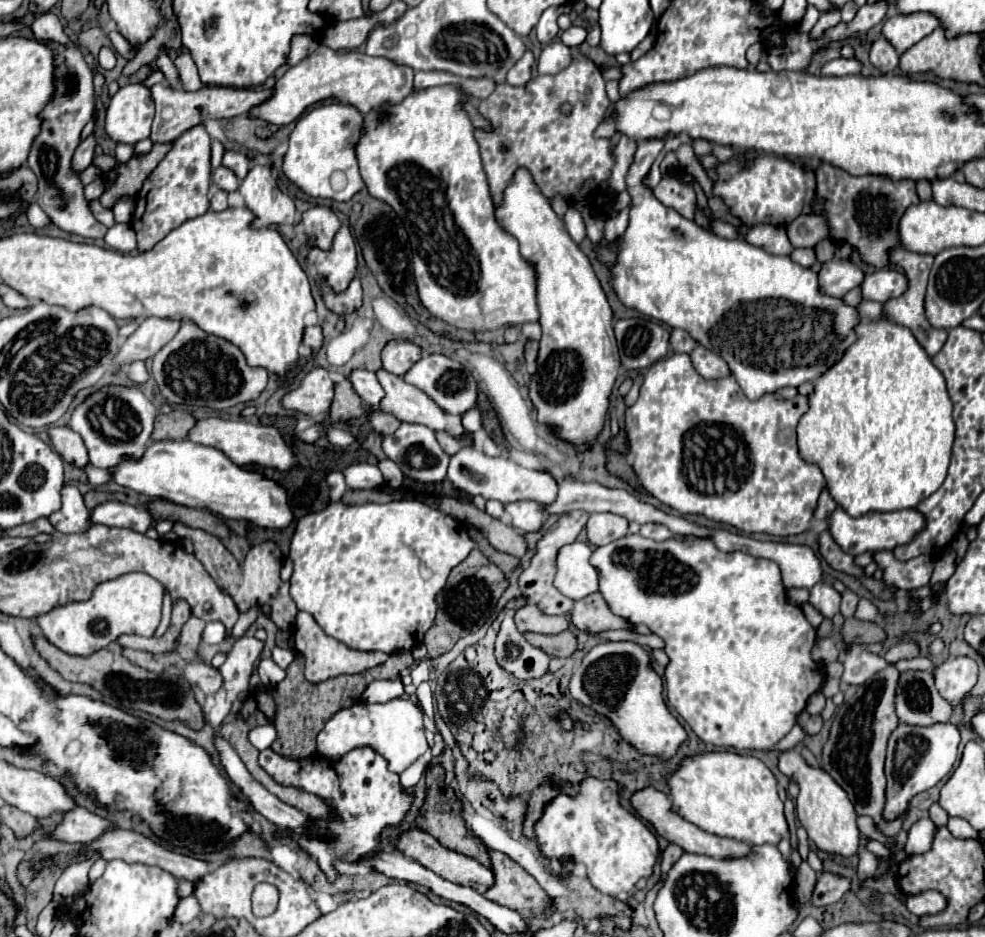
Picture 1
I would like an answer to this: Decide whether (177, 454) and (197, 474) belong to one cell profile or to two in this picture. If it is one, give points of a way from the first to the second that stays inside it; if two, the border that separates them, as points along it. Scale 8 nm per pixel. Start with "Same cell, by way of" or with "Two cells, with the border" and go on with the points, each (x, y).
Same cell, by way of (188, 464)

